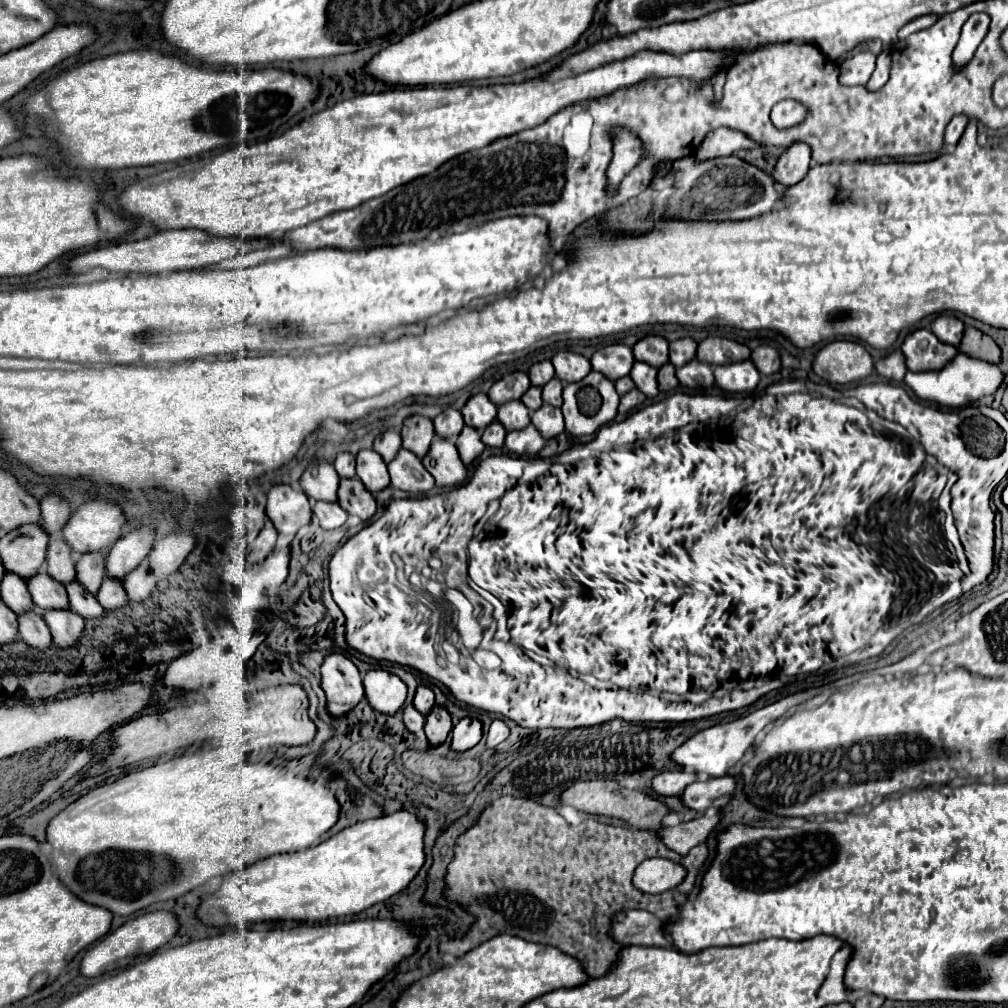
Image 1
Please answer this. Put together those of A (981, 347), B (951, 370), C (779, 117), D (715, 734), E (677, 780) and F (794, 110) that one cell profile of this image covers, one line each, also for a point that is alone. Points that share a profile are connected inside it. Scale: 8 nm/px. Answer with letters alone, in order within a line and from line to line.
A
B
C F
D
E

